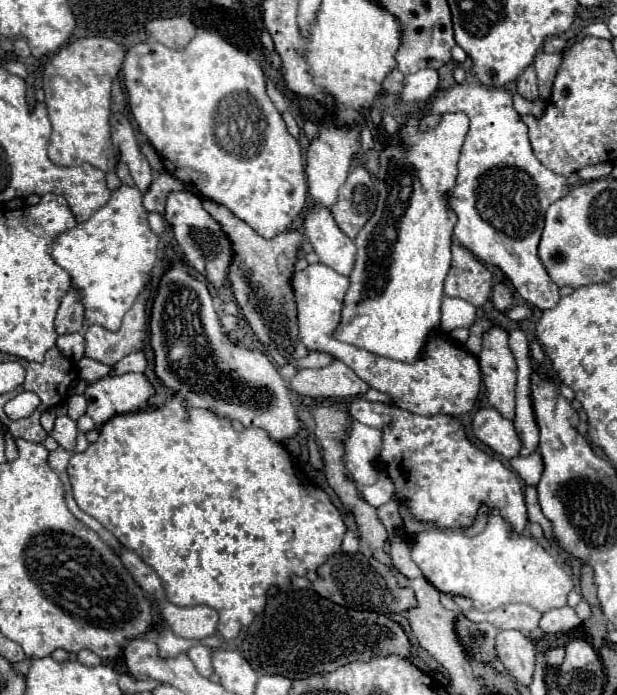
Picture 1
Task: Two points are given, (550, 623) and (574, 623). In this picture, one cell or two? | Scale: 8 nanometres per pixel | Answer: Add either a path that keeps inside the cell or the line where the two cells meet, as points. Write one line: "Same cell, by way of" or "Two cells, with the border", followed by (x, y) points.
Same cell, by way of (561, 622)

